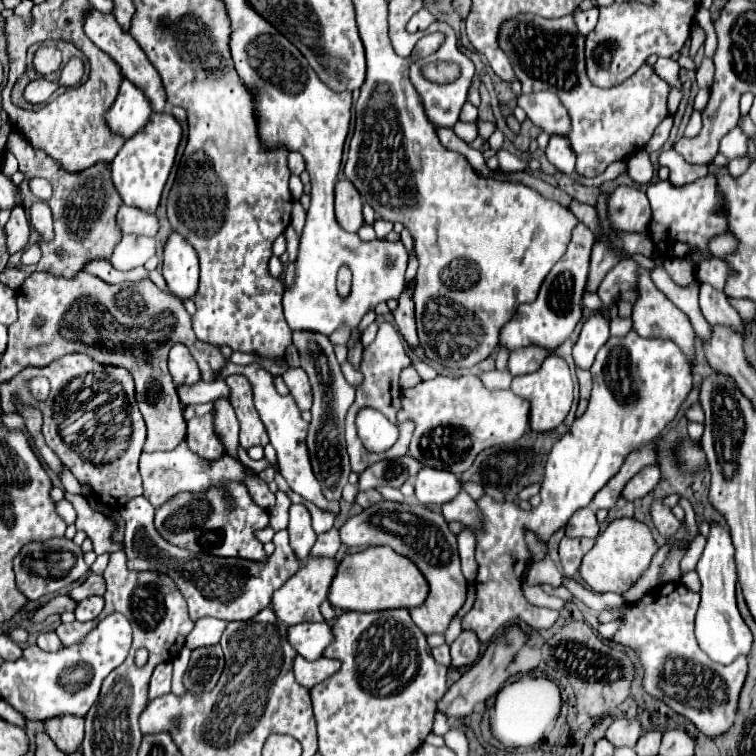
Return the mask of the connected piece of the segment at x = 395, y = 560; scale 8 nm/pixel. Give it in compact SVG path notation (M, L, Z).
M368 547L354 555L344 557L344 571L342 561L338 563L336 575L332 579L328 601L334 609L342 611L384 611L384 609L410 609L424 603L428 595L428 583L418 567L408 561L406 557L390 551L388 547Z

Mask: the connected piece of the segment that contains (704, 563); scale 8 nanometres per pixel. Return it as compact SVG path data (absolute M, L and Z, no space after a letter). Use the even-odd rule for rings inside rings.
M710 523L710 535L706 539L706 549L696 565L702 581L702 601L696 613L696 639L702 651L718 663L732 663L740 655L748 655L752 645L752 633L746 627L740 611L736 607L736 569L734 569L734 547L730 533L716 523Z

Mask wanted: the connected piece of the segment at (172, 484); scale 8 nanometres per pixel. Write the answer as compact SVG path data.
M182 441L174 451L166 451L166 453L142 453L140 457L140 475L144 481L144 497L150 499L154 503L154 507L166 503L170 497L174 497L180 491L206 491L212 485L220 485L220 483L242 483L242 479L248 475L248 467L238 465L236 459L232 459L229 455L223 455L219 459L210 462L202 457L198 457L196 453L192 453L186 445L186 441Z

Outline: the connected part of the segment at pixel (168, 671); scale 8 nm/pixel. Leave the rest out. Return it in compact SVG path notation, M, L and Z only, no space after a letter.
M164 661L164 663L156 665L156 669L152 673L152 681L150 681L148 699L156 699L160 695L170 693L170 681L172 681L172 663Z

